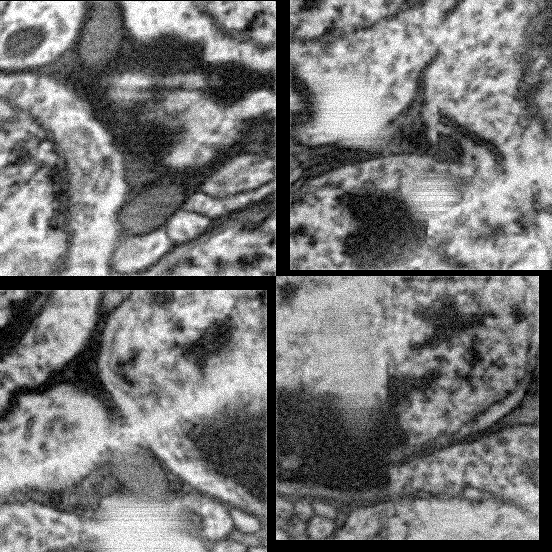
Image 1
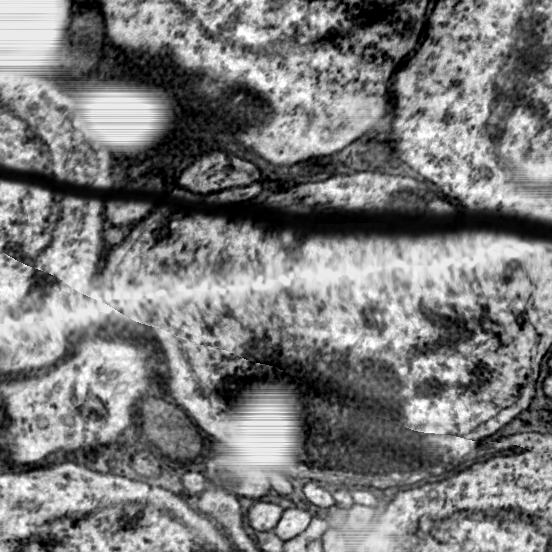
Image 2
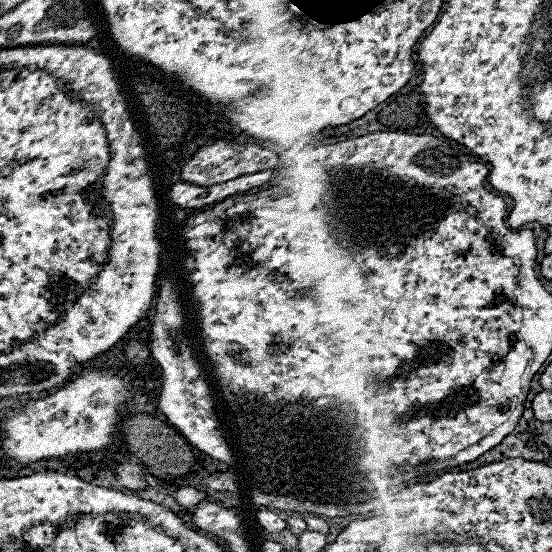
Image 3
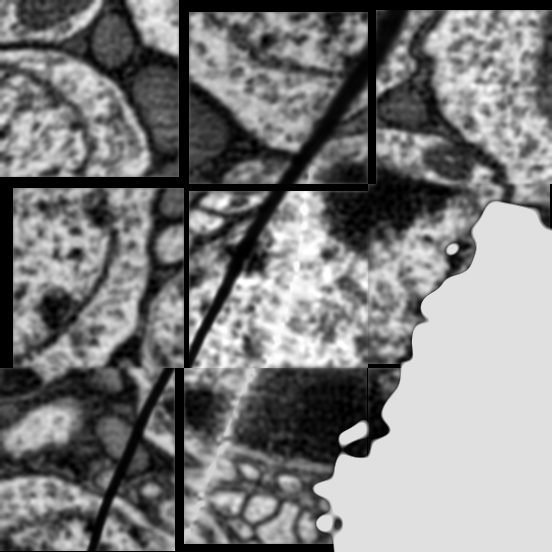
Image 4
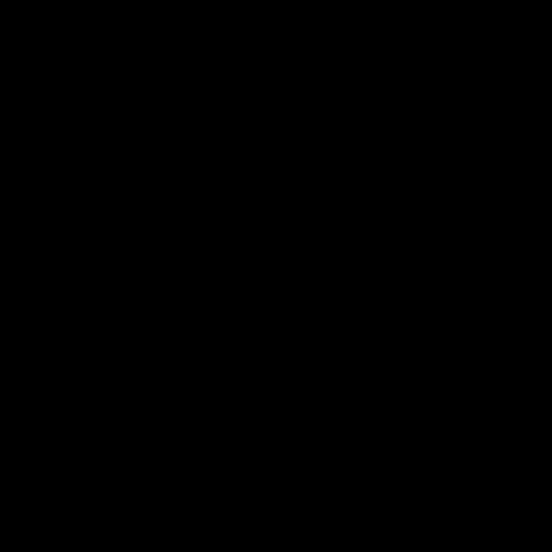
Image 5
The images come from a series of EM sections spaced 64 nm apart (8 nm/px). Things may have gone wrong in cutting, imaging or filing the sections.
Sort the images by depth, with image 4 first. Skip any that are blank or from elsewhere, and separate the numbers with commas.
4, 3, 2, 1

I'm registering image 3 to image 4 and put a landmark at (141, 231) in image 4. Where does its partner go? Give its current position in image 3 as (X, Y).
(150, 214)

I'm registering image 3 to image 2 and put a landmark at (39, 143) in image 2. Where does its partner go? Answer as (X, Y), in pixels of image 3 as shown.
(92, 125)

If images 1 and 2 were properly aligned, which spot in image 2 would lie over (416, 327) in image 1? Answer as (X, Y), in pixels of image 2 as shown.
(420, 330)

